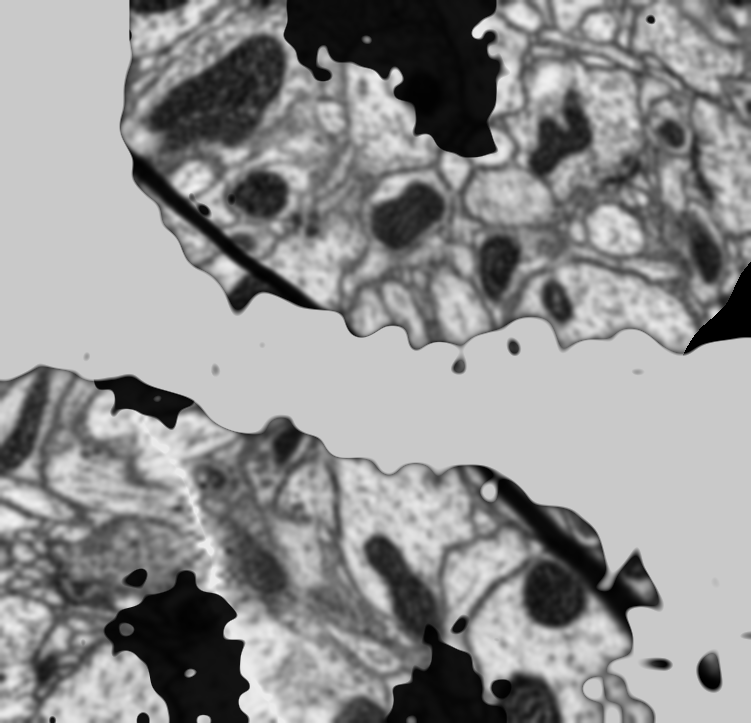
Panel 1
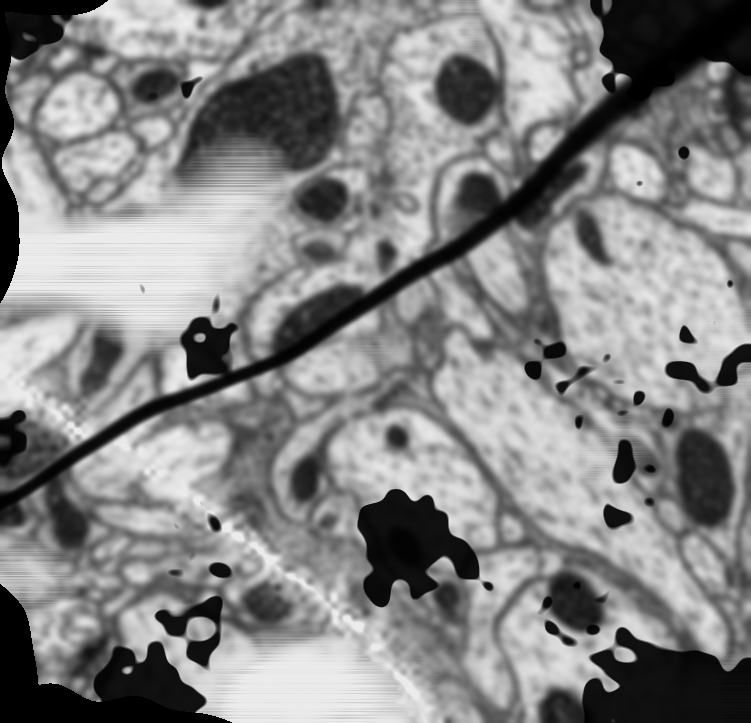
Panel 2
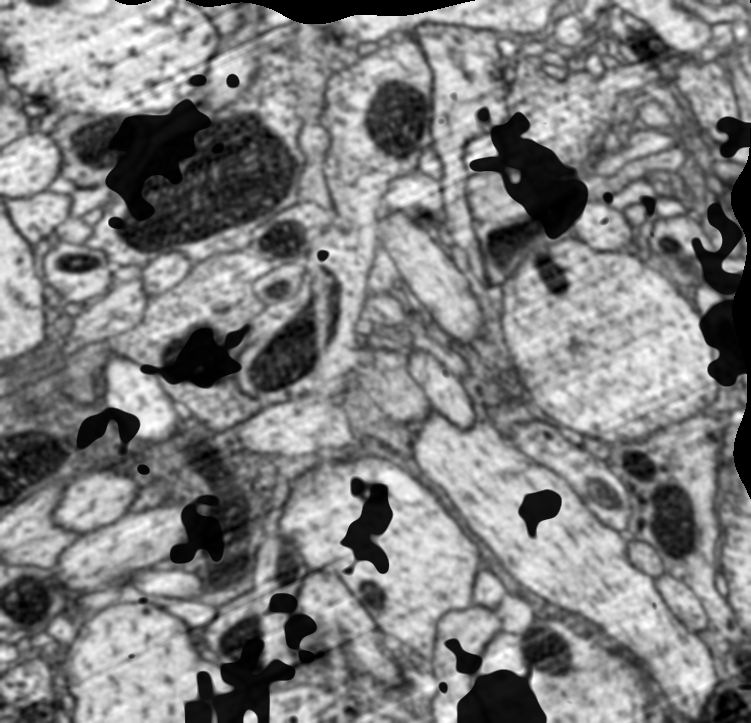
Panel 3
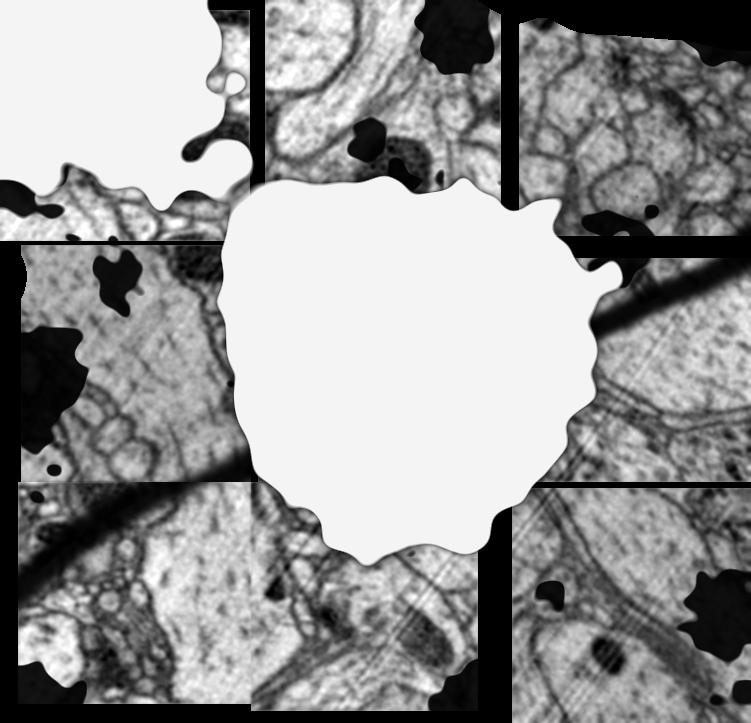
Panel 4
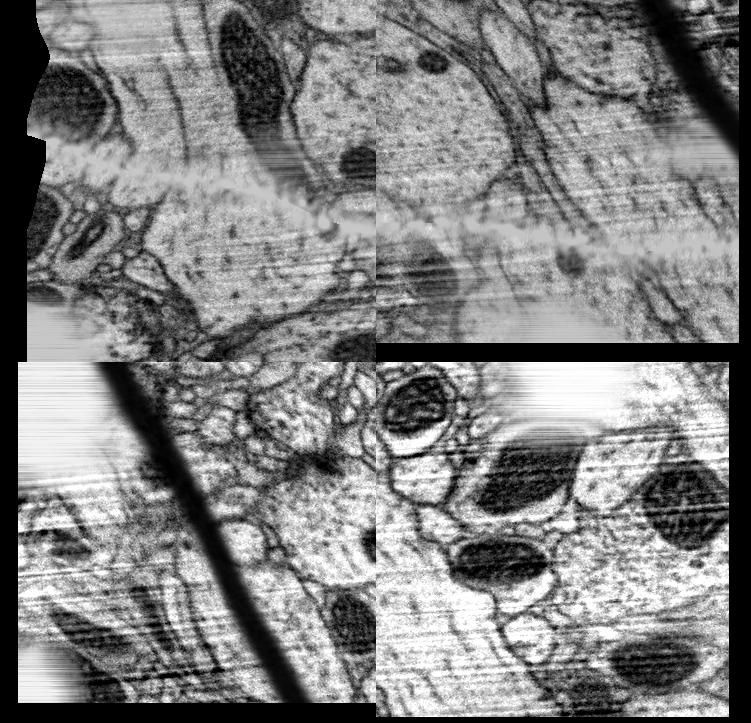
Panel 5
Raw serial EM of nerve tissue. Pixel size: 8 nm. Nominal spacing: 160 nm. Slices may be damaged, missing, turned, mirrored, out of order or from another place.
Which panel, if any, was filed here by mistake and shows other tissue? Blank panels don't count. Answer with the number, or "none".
none

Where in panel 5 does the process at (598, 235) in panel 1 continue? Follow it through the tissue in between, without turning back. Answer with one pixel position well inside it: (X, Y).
(241, 543)

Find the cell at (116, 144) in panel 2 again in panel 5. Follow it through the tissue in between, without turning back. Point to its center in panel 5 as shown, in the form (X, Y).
(435, 526)

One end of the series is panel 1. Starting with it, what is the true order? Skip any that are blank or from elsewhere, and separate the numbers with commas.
1, 2, 3, 4, 5

